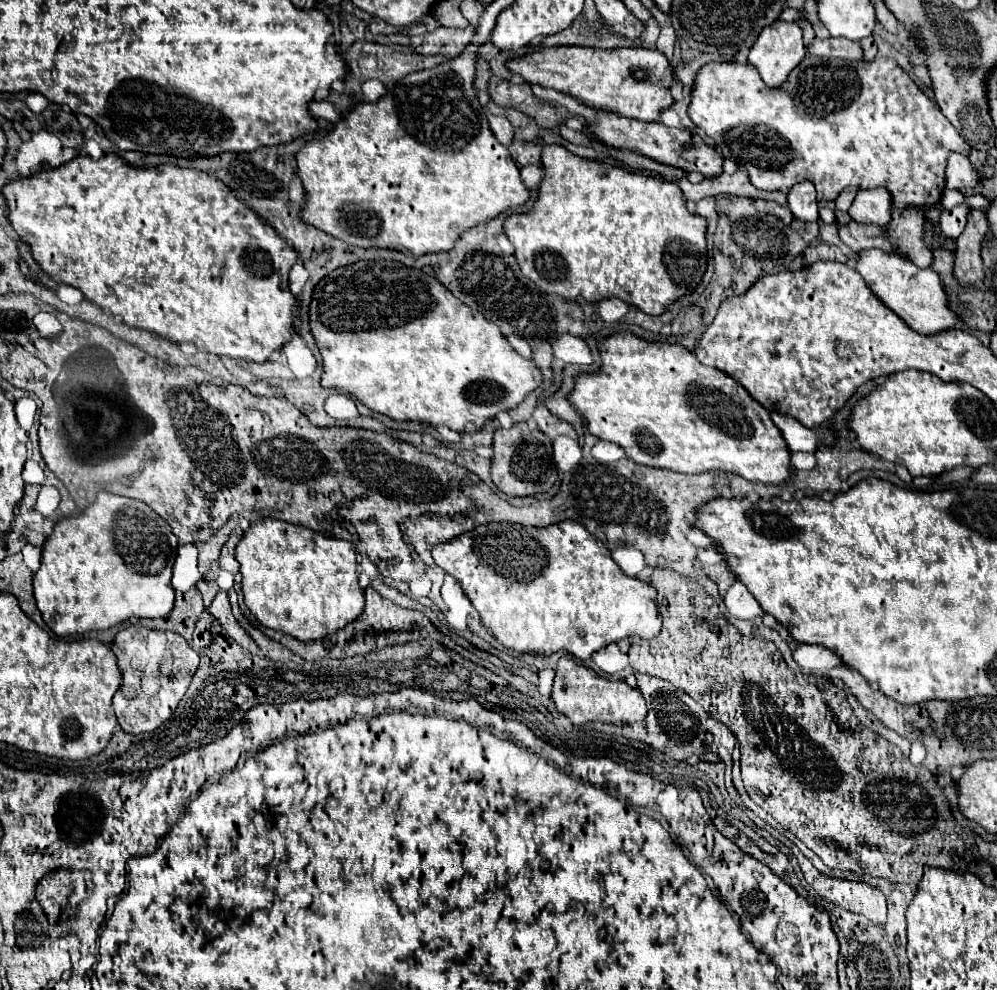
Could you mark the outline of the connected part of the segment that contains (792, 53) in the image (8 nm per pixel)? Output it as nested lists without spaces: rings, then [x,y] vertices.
[[[778,21],[762,29],[748,61],[758,69],[762,81],[768,87],[780,87],[788,73],[800,65],[806,55],[802,43],[802,29],[794,23]]]

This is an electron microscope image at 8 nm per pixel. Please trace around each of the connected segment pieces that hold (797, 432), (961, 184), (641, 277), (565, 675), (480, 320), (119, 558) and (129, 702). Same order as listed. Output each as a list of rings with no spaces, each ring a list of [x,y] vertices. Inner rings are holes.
[[[772,413],[770,417],[772,417],[774,425],[780,429],[790,453],[796,453],[796,451],[814,453],[820,443],[832,443],[832,433],[826,427],[822,429],[822,433],[816,435],[814,429],[802,427],[794,417],[790,417],[786,413]]]
[[[950,153],[948,155],[948,165],[946,165],[946,187],[948,189],[970,189],[978,183],[976,169],[968,161],[966,155],[962,153]]]
[[[546,145],[542,149],[542,169],[544,169],[544,179],[540,183],[540,191],[538,197],[534,201],[534,211],[524,213],[524,215],[510,215],[504,221],[504,233],[508,237],[508,241],[514,245],[514,257],[518,261],[520,271],[532,279],[542,291],[546,293],[556,293],[564,299],[576,299],[578,295],[582,295],[586,301],[596,303],[602,301],[606,297],[618,297],[622,301],[626,301],[628,305],[636,305],[638,309],[642,309],[648,315],[660,315],[666,311],[666,307],[684,297],[686,293],[694,291],[694,287],[700,283],[704,271],[706,271],[706,241],[704,241],[704,231],[706,231],[706,221],[698,215],[692,215],[682,199],[682,191],[678,185],[656,179],[656,177],[648,177],[648,175],[640,175],[640,173],[632,173],[626,171],[624,167],[618,165],[608,165],[604,161],[594,161],[594,159],[584,159],[578,157],[574,153],[570,153],[566,147],[562,145]]]
[[[562,657],[556,667],[556,679],[552,685],[552,701],[558,711],[564,713],[574,725],[588,721],[602,723],[634,723],[646,717],[646,703],[638,689],[626,685],[626,681],[610,681],[600,677],[590,667],[574,663],[570,657]]]
[[[358,261],[328,273],[314,287],[308,317],[322,355],[322,387],[342,389],[394,421],[422,421],[454,431],[466,423],[482,427],[496,413],[514,409],[542,381],[536,365],[520,357],[494,323],[454,299],[434,277],[398,261]]]
[[[100,491],[96,495],[96,501],[92,505],[88,505],[80,515],[76,517],[64,517],[54,525],[52,535],[46,539],[44,547],[42,547],[42,563],[40,569],[34,575],[34,597],[36,597],[36,605],[42,613],[42,619],[46,621],[46,625],[60,637],[64,635],[74,635],[74,633],[86,633],[92,629],[110,629],[122,621],[126,621],[128,617],[162,617],[168,615],[174,607],[174,589],[170,585],[170,577],[172,577],[172,565],[174,565],[174,557],[176,557],[176,535],[172,533],[170,525],[156,513],[152,511],[146,503],[138,501],[138,499],[130,499],[130,497],[122,497],[122,495],[114,495],[108,491]]]
[[[128,627],[116,633],[112,651],[122,671],[122,687],[114,695],[114,711],[120,727],[126,733],[148,733],[160,727],[174,713],[182,695],[186,693],[192,675],[198,669],[198,653],[182,635],[172,631],[150,631],[144,627]],[[158,685],[154,695],[146,691]]]

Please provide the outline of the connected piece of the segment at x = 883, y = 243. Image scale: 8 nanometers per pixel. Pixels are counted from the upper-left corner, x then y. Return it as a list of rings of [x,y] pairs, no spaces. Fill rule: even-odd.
[[[850,221],[848,225],[838,227],[838,235],[840,241],[846,243],[852,251],[864,251],[864,249],[884,249],[884,251],[892,251],[890,243],[886,241],[886,231],[880,231],[880,227],[874,225],[860,225]]]

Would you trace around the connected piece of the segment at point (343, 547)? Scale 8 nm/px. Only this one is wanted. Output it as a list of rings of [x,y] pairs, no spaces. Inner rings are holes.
[[[264,517],[260,523],[252,523],[250,529],[242,535],[242,539],[236,545],[236,561],[240,563],[240,573],[242,573],[242,593],[244,593],[244,603],[250,609],[250,613],[268,629],[282,631],[290,637],[296,637],[298,641],[312,641],[312,639],[322,639],[338,629],[344,629],[348,623],[352,623],[362,611],[364,611],[364,591],[358,585],[358,563],[356,563],[356,551],[350,541],[338,539],[338,537],[328,537],[322,533],[316,533],[308,527],[302,525],[292,525],[274,517]]]

